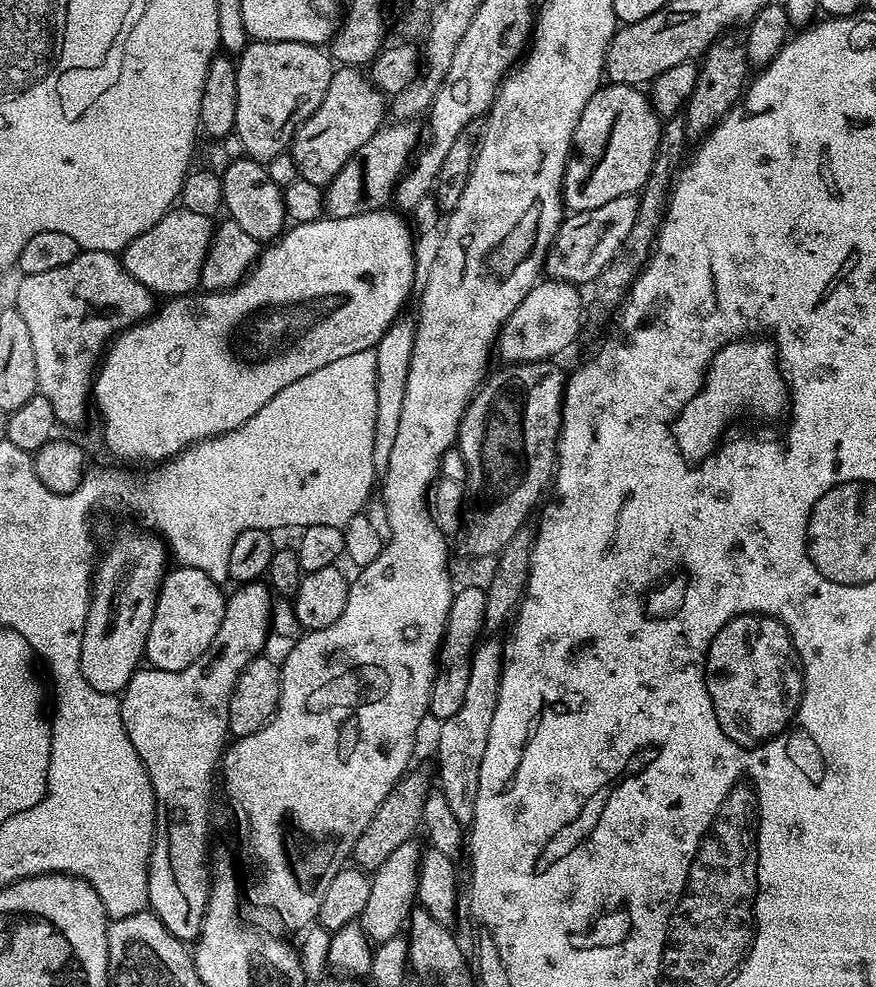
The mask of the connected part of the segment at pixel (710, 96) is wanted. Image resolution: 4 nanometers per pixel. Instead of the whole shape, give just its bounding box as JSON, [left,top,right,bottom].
[683,35,750,138]

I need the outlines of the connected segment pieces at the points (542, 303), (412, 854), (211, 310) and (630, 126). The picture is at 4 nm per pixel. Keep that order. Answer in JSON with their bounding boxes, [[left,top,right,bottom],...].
[[498,278,580,365],[358,839,421,945],[92,210,416,466],[564,83,661,213]]

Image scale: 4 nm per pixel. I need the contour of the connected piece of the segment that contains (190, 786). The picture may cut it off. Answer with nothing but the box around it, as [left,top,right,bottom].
[119,582,273,942]

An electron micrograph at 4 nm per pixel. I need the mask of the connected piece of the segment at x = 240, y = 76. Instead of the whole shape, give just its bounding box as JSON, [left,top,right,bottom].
[234,40,334,162]

